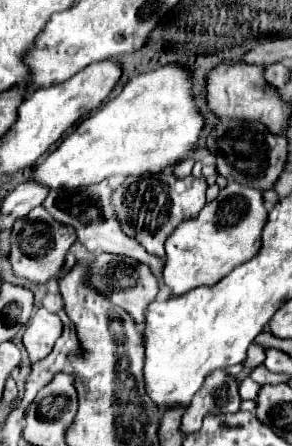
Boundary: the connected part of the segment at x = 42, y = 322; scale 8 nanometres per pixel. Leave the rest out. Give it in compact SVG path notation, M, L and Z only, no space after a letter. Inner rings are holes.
M43 306L37 308L23 334L23 344L29 352L31 362L43 360L51 352L53 344L59 340L61 334L63 334L61 318Z

